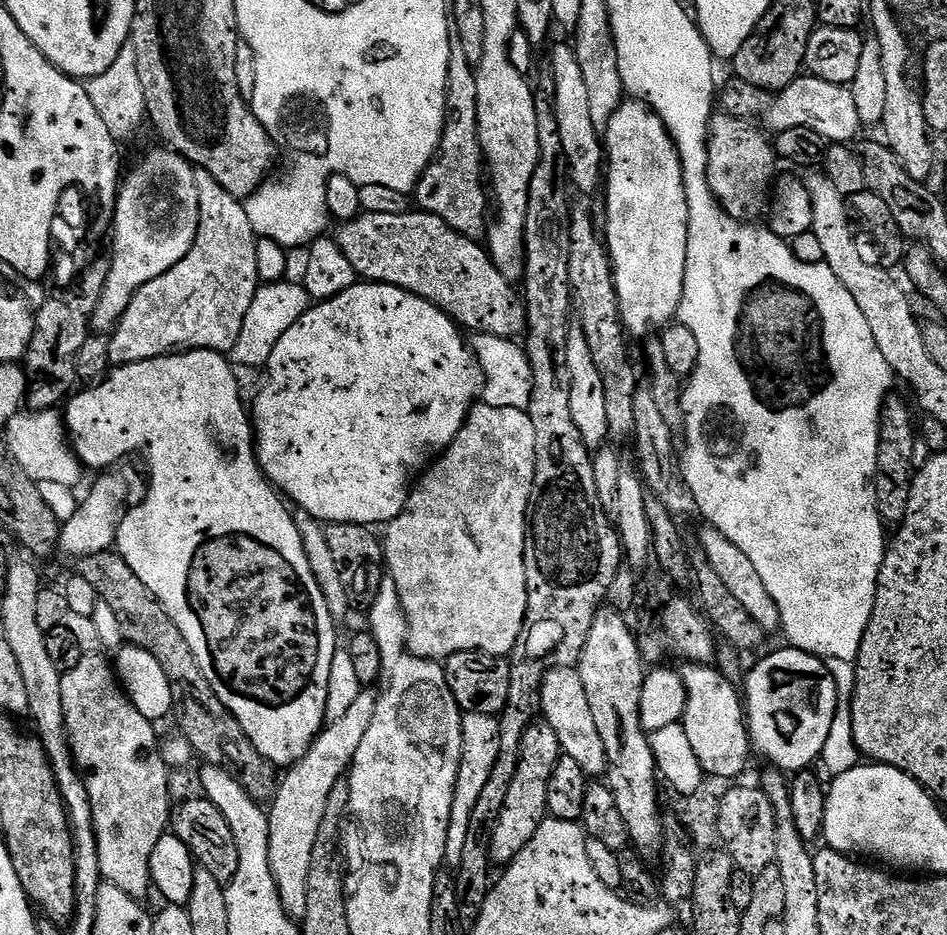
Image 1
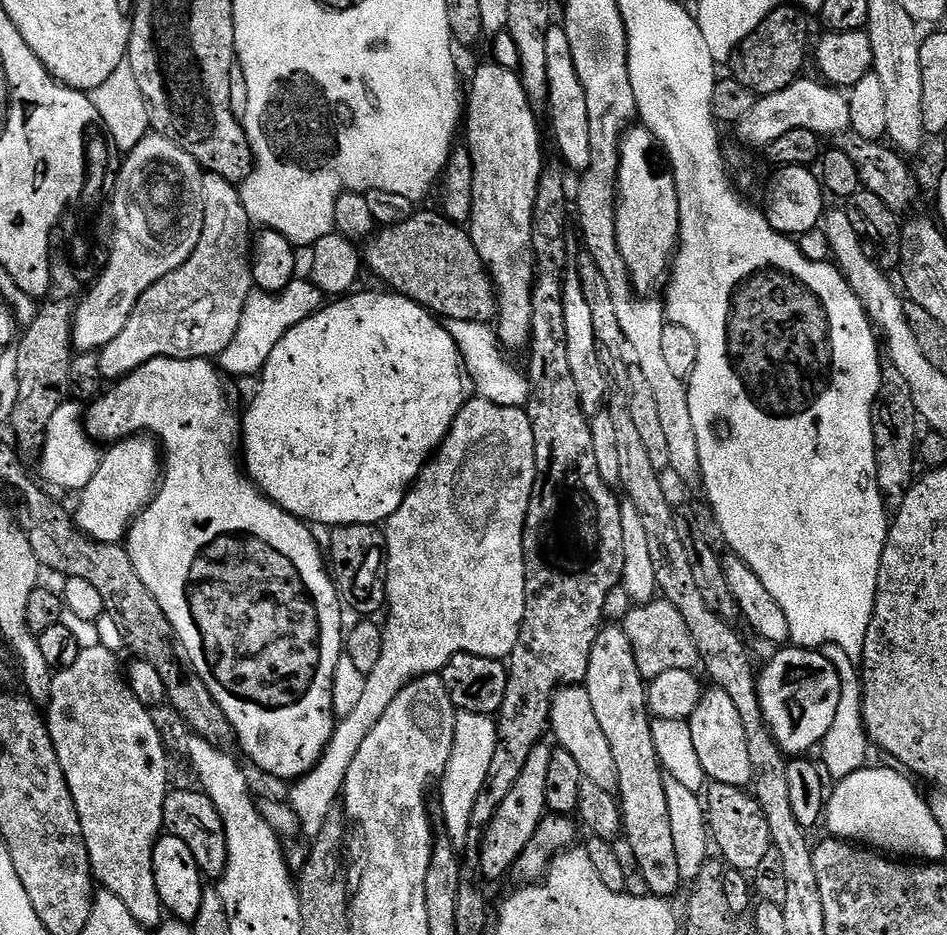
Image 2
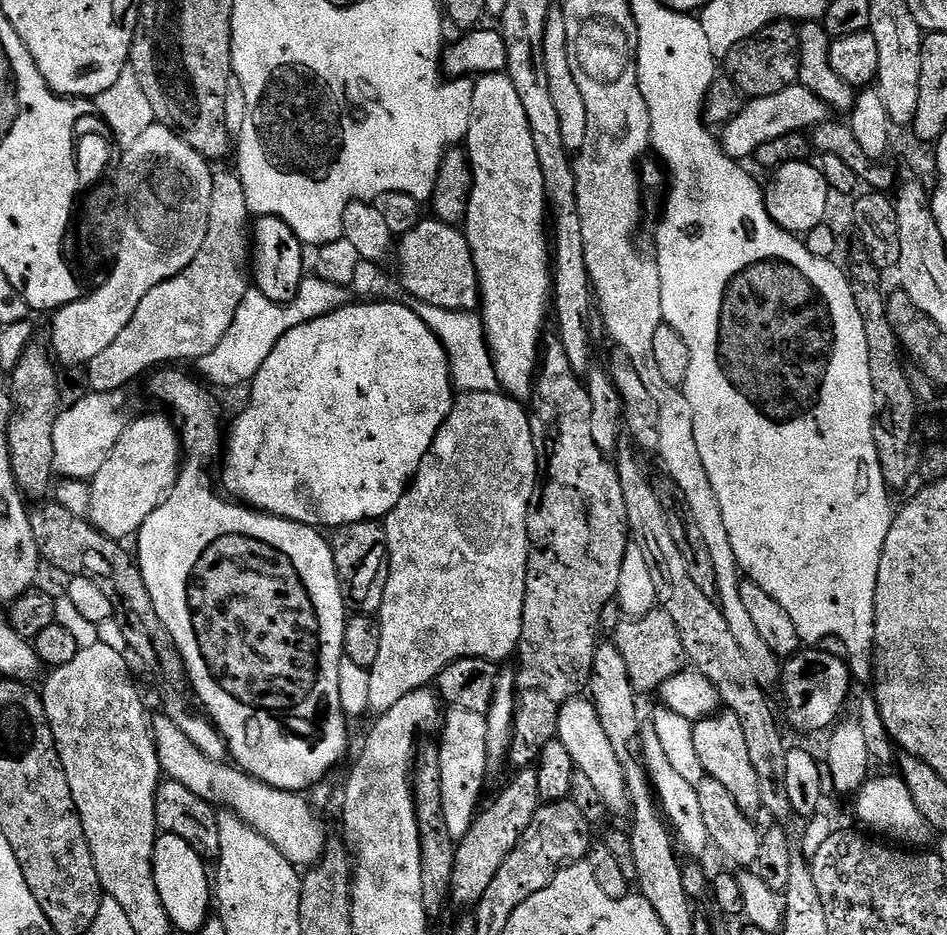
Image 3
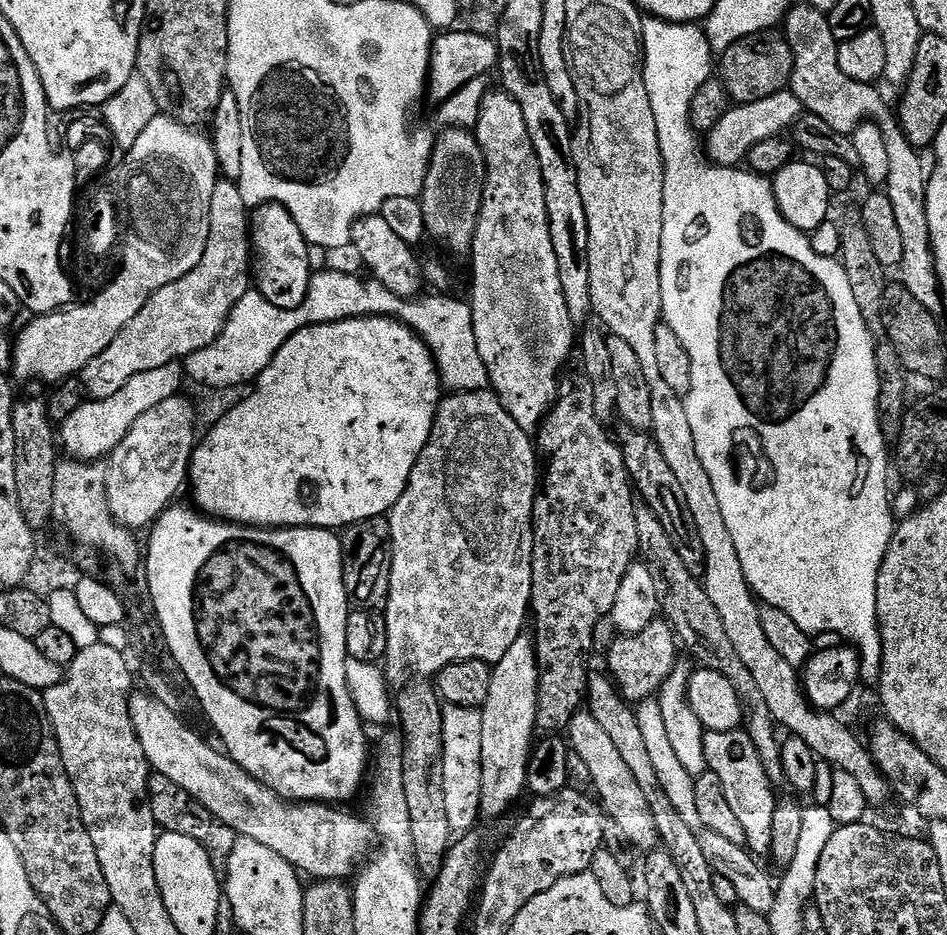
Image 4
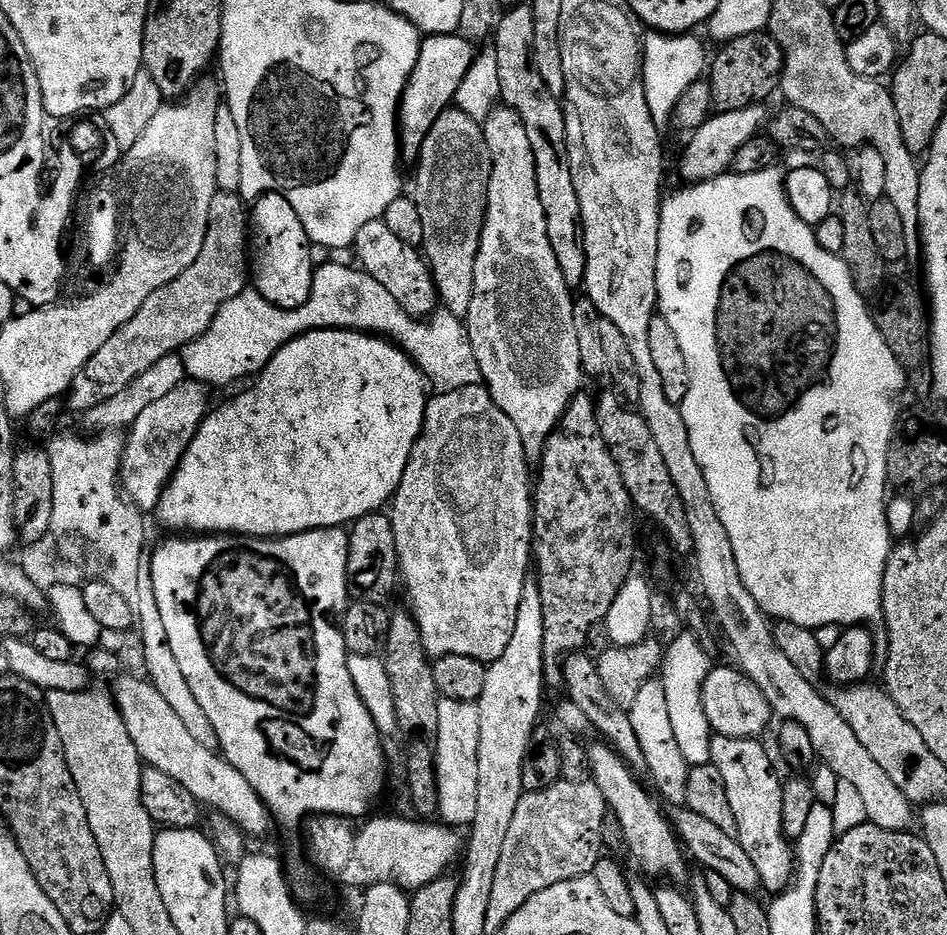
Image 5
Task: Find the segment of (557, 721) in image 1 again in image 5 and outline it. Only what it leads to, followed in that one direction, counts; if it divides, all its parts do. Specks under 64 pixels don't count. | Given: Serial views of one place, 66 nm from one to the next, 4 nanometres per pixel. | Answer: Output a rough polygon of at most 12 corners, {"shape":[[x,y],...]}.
{"shape":[[608,744],[587,745],[590,778],[644,872],[687,881],[669,817]]}

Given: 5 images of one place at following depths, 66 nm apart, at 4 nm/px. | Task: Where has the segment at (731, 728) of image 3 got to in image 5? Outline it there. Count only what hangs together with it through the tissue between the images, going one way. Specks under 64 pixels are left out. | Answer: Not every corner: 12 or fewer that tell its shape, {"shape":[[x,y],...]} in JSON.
{"shape":[[713,735],[760,888],[793,882],[784,785],[759,739]]}

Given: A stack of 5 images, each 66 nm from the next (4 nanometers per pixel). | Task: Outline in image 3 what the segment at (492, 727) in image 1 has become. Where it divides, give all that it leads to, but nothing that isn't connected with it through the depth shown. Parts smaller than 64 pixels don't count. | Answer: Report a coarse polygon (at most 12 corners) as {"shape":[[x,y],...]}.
{"shape":[[448,708],[442,806],[460,841],[478,815],[490,761],[487,716]]}

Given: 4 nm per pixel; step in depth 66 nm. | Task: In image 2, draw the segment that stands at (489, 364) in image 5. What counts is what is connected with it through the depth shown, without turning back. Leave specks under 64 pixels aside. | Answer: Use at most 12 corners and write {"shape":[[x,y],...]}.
{"shape":[[516,72],[466,92],[472,241],[496,337],[527,349],[546,167]]}

